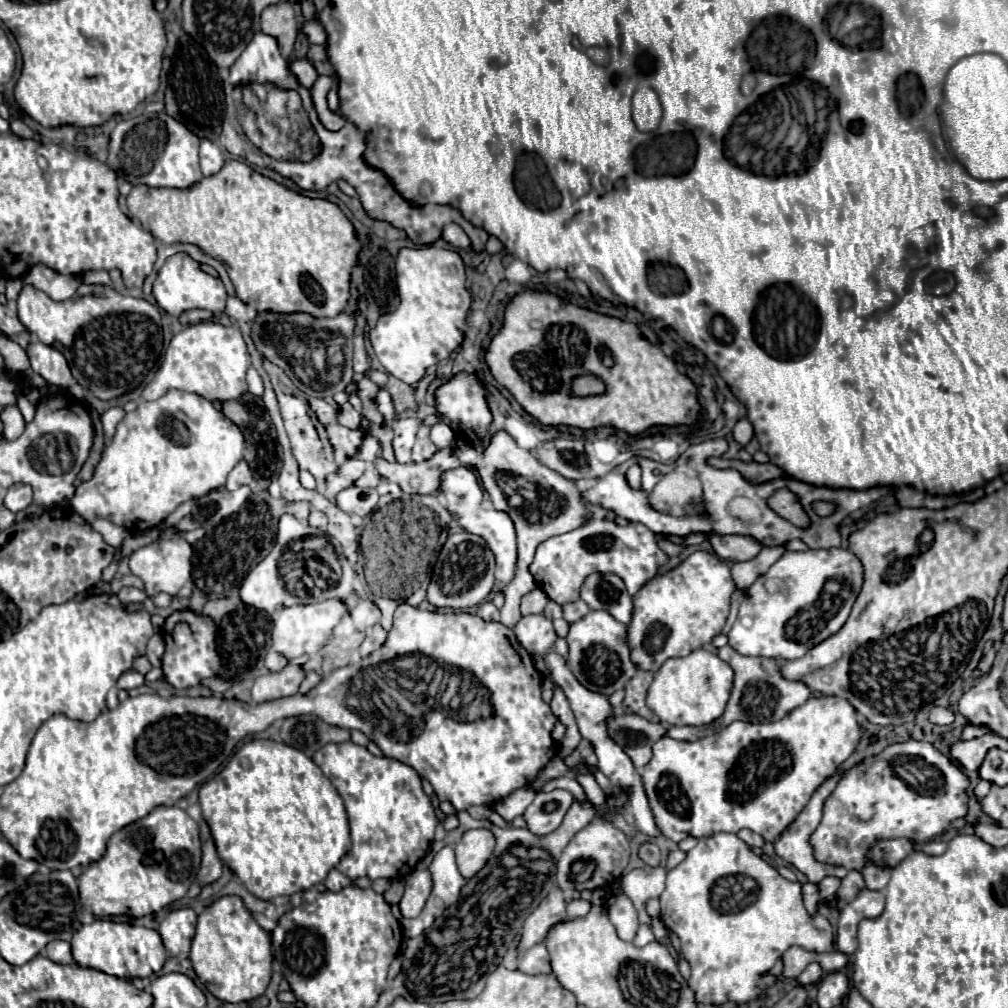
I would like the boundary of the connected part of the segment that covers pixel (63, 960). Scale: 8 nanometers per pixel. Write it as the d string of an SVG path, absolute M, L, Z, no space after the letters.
M54 940L44 948L44 954L56 962L56 964L72 964L72 954L70 954L70 944L64 940Z

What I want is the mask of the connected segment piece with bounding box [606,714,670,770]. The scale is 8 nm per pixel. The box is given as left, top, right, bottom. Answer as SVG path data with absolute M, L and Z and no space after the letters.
M614 714L606 720L610 738L622 746L622 750L634 762L634 768L640 770L650 762L652 744L666 736L668 724L650 722L638 714Z

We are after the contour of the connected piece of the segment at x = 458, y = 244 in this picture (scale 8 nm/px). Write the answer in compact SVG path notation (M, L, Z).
M448 224L444 228L442 238L454 248L470 248L470 240L468 240L468 236L464 234L464 230L458 224Z

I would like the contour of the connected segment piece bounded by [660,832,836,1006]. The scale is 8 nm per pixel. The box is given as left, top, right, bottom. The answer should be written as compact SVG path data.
M720 832L710 838L700 838L696 848L686 854L686 860L668 872L660 906L664 926L676 932L682 942L680 950L692 968L690 988L696 992L696 1000L702 1004L718 1006L726 1002L752 1002L758 998L758 994L764 992L760 986L760 976L766 974L774 962L794 944L812 952L836 952L835 930L820 914L816 914L816 918L808 916L804 908L802 884L782 878L736 834Z

